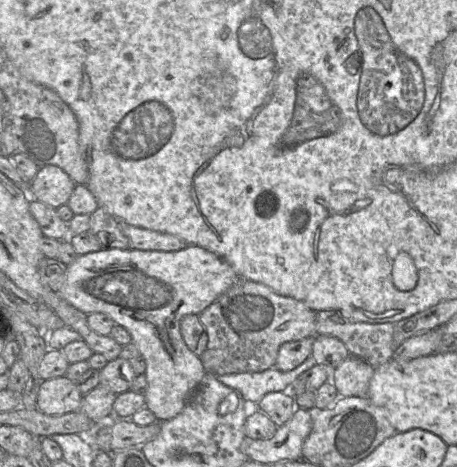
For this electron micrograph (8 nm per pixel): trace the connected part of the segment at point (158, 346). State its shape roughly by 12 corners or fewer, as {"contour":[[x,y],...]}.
{"contour":[[196,245],[78,255],[56,292],[146,362],[176,417],[207,373],[180,321],[240,278]]}

